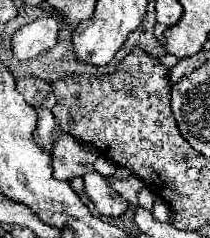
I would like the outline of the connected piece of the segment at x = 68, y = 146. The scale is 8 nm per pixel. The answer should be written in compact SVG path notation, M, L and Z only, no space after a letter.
M67 132L55 136L51 156L53 156L55 178L67 178L67 180L91 172L93 162L99 158L97 152L87 152L83 144L77 138L69 136Z

